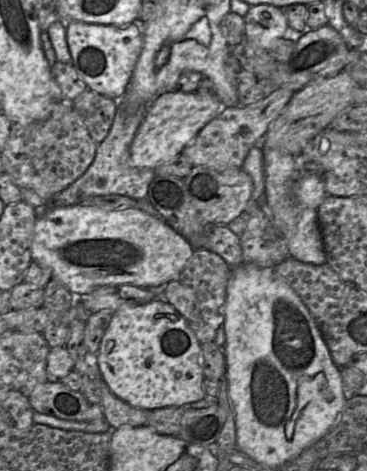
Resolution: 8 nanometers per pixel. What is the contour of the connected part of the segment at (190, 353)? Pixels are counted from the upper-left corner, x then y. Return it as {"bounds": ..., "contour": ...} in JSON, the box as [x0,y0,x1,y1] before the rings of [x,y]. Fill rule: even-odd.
{"bounds":[96,298,206,410],"contour":[[[155,298],[143,305],[124,304],[113,311],[96,352],[100,377],[117,398],[136,409],[155,410],[181,407],[197,402],[206,394],[203,389],[201,344],[185,318],[163,298]]]}

